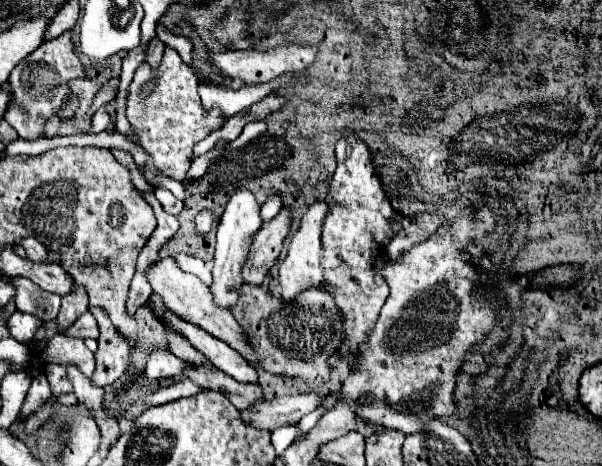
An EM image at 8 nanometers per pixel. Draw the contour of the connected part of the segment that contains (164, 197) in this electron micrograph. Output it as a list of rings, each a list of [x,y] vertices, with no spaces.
[[[156,189],[156,199],[162,203],[164,211],[170,213],[170,215],[178,215],[182,211],[182,201],[176,199],[170,191],[166,189]]]

